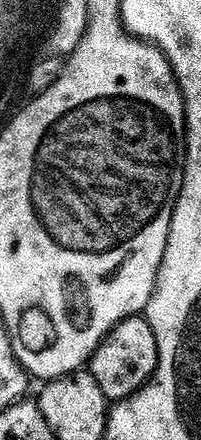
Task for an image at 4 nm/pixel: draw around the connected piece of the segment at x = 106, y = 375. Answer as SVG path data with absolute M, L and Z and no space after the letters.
M144 315L124 320L109 333L93 356L91 371L110 402L125 400L152 381L157 371L157 339Z

